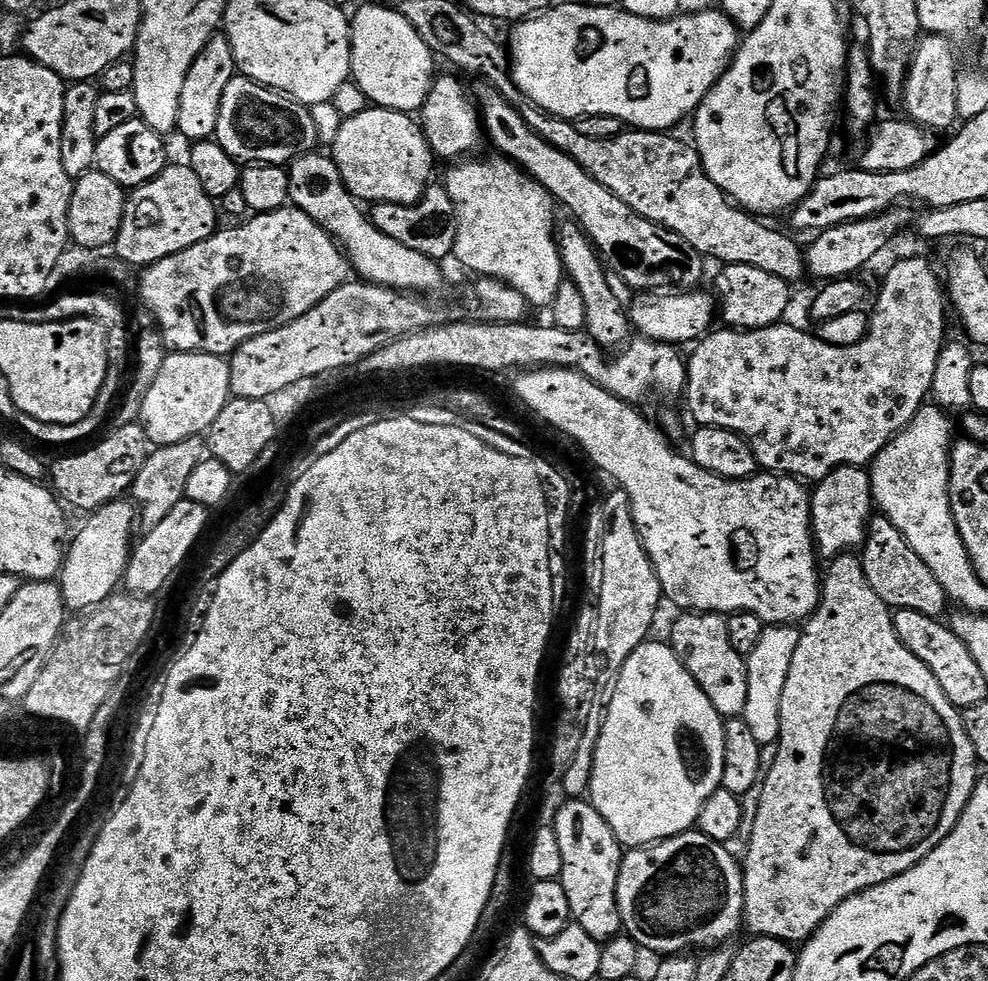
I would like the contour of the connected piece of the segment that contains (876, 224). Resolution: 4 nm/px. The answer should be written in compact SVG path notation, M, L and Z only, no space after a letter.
M908 206L889 208L877 216L865 220L855 220L849 224L839 224L826 228L815 237L812 245L806 248L806 272L809 277L817 276L820 282L842 280L855 277L903 228L913 227L914 216Z

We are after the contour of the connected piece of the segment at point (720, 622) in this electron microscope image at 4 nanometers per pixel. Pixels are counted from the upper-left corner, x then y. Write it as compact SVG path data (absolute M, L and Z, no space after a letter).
M685 611L672 624L670 643L682 666L698 682L698 686L710 698L714 710L725 718L743 717L746 706L746 674L748 665L745 657L730 646L728 621L718 612Z

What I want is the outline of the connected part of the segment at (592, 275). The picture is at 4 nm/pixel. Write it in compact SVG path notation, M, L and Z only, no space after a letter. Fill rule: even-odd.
M567 222L555 229L556 245L560 248L560 261L564 264L567 279L577 288L585 306L585 324L588 336L605 350L619 349L629 339L630 321L626 308L620 305L610 291L607 281L608 272L600 253L592 246L584 229L575 222ZM624 340L624 341L623 341ZM621 343L621 344L620 344ZM620 344L620 345L619 345Z

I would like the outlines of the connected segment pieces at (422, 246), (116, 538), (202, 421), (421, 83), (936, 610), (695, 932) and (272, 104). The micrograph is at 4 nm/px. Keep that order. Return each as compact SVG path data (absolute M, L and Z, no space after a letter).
M429 186L418 202L413 204L395 204L382 202L370 208L370 219L382 234L394 238L394 242L402 242L409 250L418 250L418 254L426 254L426 258L444 262L456 250L456 211L454 202L450 202L450 194L443 186Z
M121 498L97 508L85 520L88 521L81 526L80 533L73 540L71 537L67 545L64 567L58 577L64 607L72 614L83 614L95 608L121 587L134 547L132 531L138 528L138 512L127 499Z
M172 352L165 355L162 370L158 370L158 378L154 378L154 386L146 394L142 402L139 423L143 424L149 441L153 445L182 442L191 436L207 433L209 426L222 414L232 396L230 386L230 366L222 356L211 356L205 352Z
M368 4L358 9L356 17L351 17L350 27L351 79L360 87L362 94L366 94L368 101L377 108L419 113L432 89L437 61L426 42L418 38L418 30L414 30L414 26L410 26L410 22L406 22L406 18L402 18L395 7L383 8L380 4Z
M882 514L873 515L868 521L862 551L859 553L860 565L870 582L874 594L890 610L918 610L918 614L943 617L944 607L949 607L948 595L942 590L938 578L930 574L926 562L910 550L910 542L902 538L902 532Z
M698 830L683 832L677 836L671 836L669 840L659 840L657 844L650 844L642 848L634 848L625 851L624 860L620 863L620 873L618 874L618 910L620 917L624 923L623 931L631 936L634 943L640 945L645 953L661 952L661 957L667 958L677 954L687 953L687 948L700 948L699 950L712 950L723 940L728 940L736 931L741 931L744 922L744 873L742 864L739 859L728 853L729 849L723 844L719 844L716 840L706 838L706 834L702 834Z
M237 75L222 90L222 102L218 110L218 126L214 137L217 144L241 165L278 164L287 166L307 152L317 151L316 139L320 132L316 129L316 120L312 117L313 109L300 104L292 97L273 88L262 86Z

